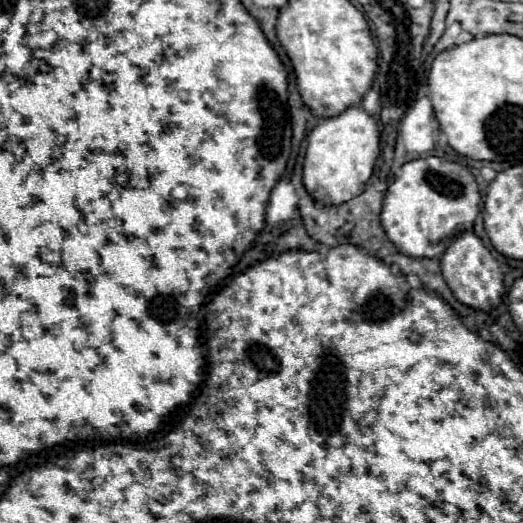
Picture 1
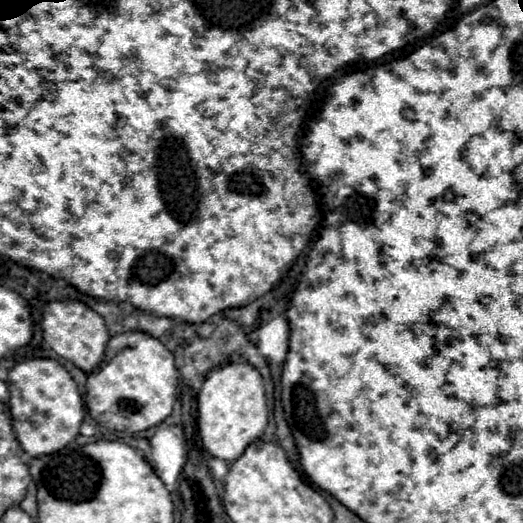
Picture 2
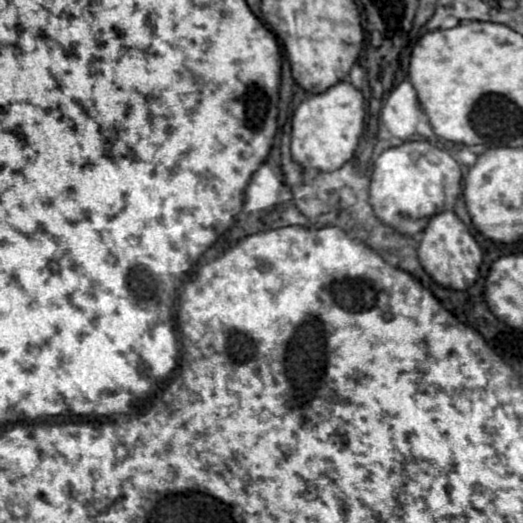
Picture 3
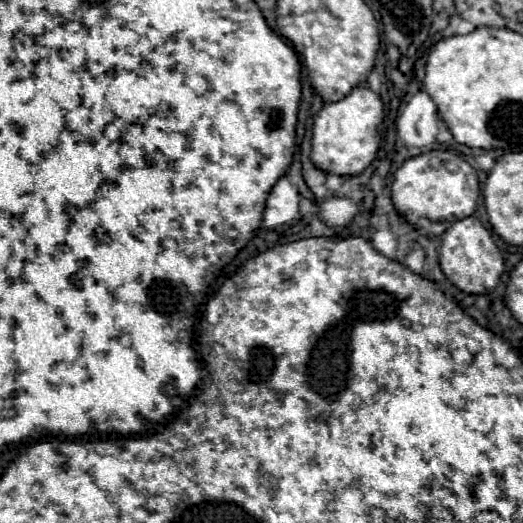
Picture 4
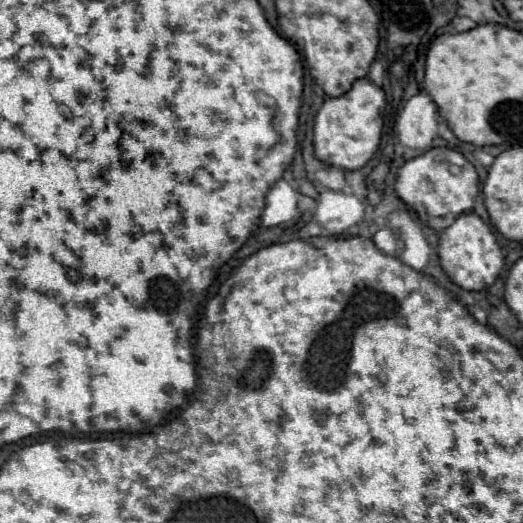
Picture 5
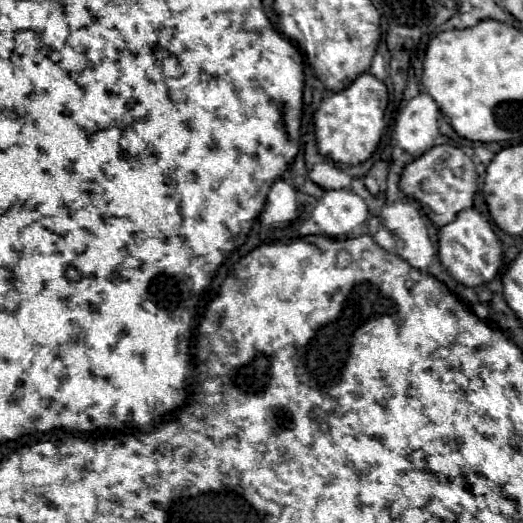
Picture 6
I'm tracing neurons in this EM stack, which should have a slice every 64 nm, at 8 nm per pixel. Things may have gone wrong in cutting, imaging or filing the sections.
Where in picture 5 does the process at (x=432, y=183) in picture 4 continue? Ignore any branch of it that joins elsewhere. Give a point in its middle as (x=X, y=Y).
(x=442, y=184)

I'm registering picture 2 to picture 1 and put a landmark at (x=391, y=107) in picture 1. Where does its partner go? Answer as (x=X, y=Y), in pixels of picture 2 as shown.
(x=197, y=463)

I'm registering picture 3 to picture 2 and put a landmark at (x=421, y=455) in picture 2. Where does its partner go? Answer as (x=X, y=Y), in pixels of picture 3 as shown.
(x=160, y=33)

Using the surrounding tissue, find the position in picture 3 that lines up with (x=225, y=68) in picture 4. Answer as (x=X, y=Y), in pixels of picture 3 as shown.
(x=209, y=52)

